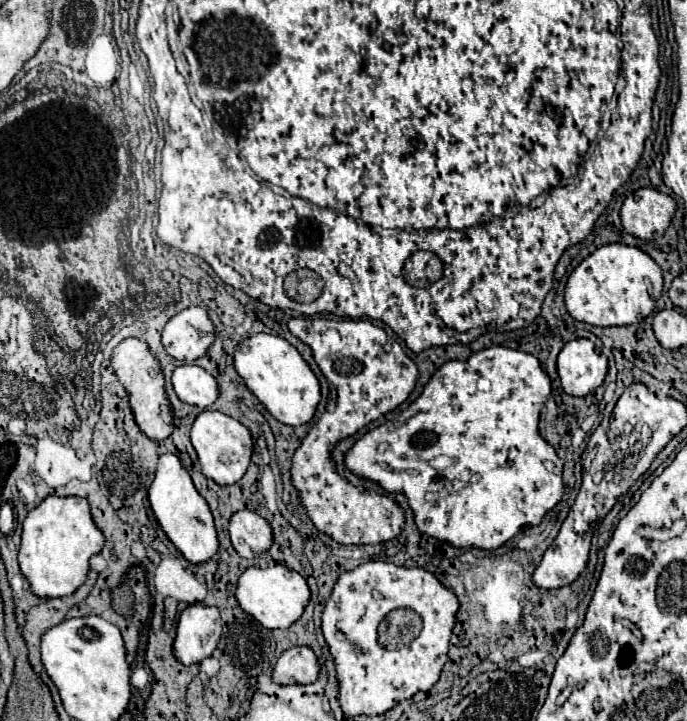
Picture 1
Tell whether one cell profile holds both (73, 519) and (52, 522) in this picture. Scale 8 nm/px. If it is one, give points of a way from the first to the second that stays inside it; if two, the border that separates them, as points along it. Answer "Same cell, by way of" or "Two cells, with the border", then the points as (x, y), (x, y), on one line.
Same cell, by way of (62, 522)

